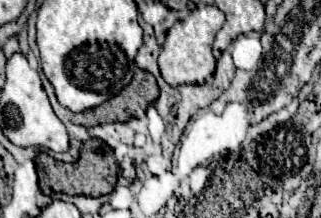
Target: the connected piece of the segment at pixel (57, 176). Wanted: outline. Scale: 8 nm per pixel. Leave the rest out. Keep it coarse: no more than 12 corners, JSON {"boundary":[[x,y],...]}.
{"boundary":[[85,141],[75,163],[39,154],[45,195],[99,197],[119,173],[113,149]]}

